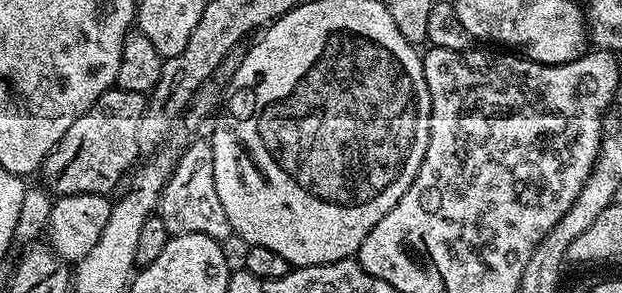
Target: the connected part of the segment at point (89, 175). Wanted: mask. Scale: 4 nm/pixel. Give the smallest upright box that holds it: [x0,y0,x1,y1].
[40,87,147,198]

